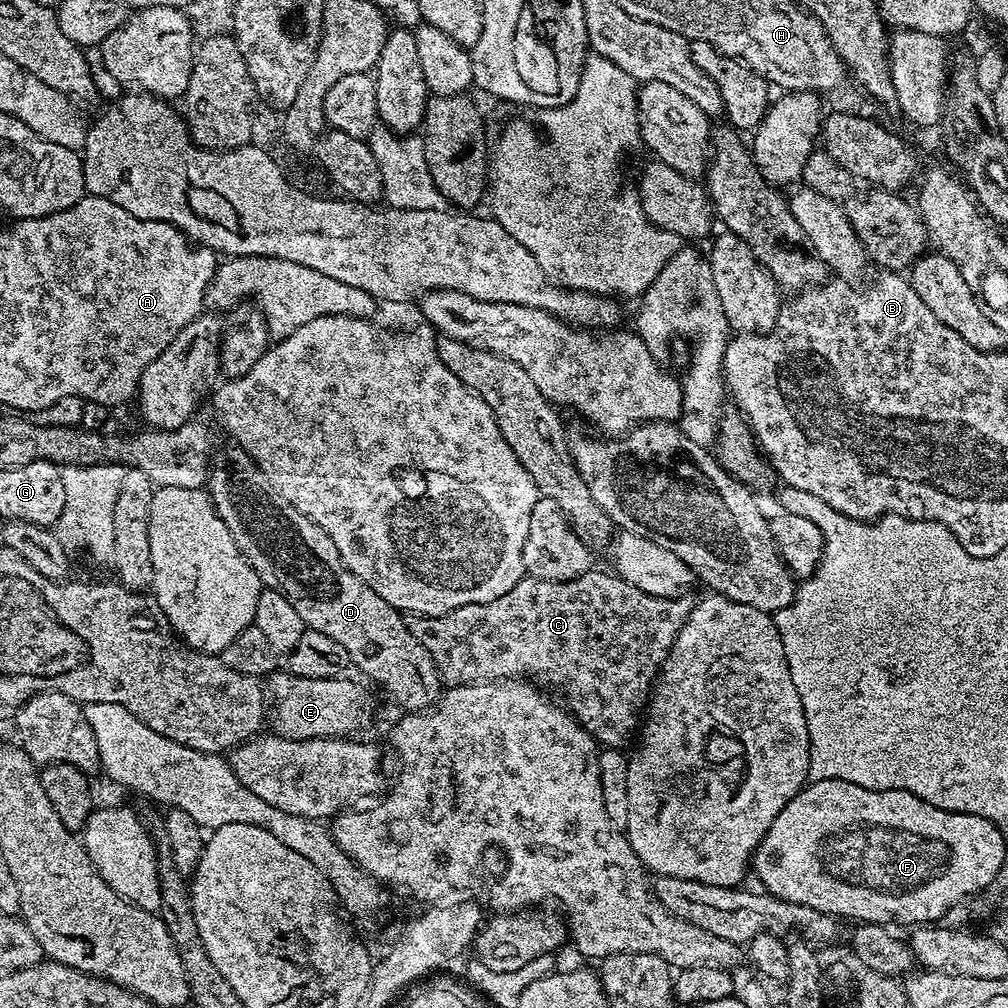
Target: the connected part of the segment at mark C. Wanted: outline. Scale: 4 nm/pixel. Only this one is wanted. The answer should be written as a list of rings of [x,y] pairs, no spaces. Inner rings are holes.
[[[593,570],[573,580],[546,580],[528,574],[494,602],[467,604],[435,617],[431,621],[431,643],[437,665],[447,675],[449,672],[457,676],[455,679],[460,682],[557,676],[574,695],[584,698],[584,710],[589,715],[587,723],[596,726],[594,732],[599,743],[619,749],[620,743],[635,730],[635,712],[645,707],[646,697],[684,627],[686,608],[684,612],[679,599],[651,596],[608,572]]]

